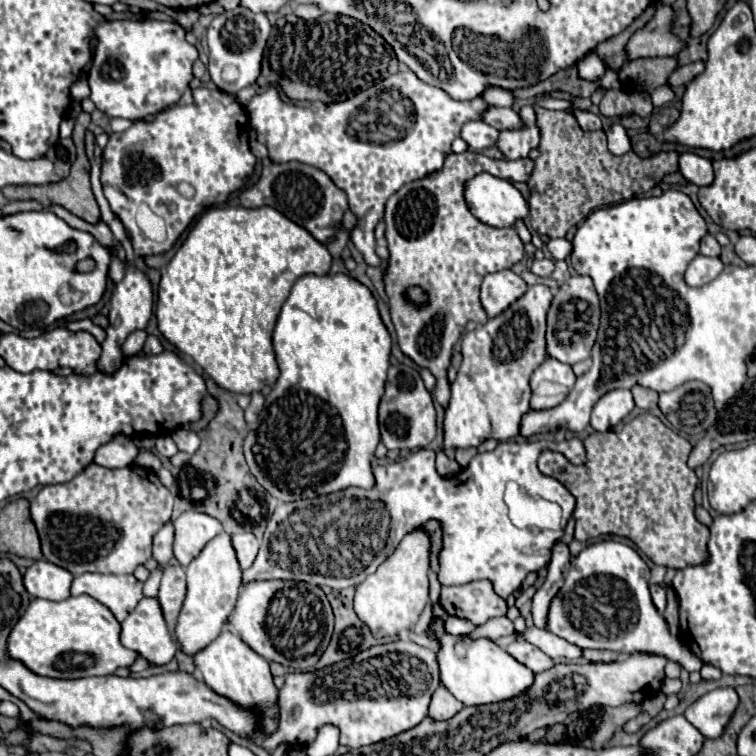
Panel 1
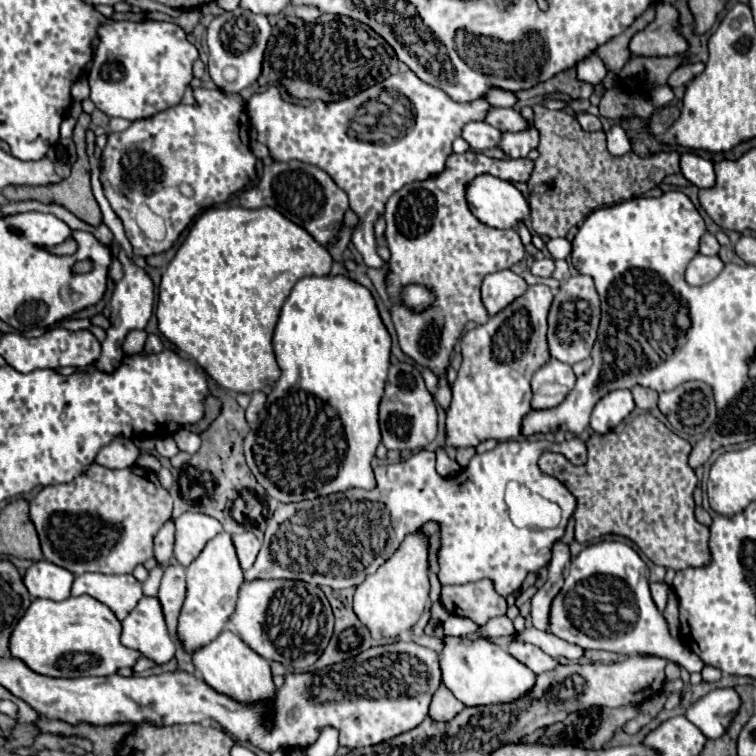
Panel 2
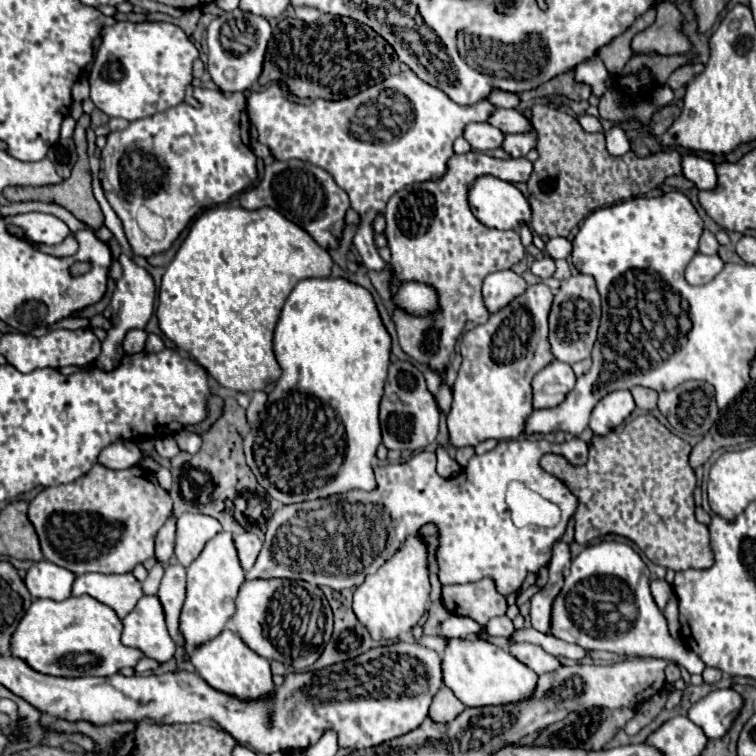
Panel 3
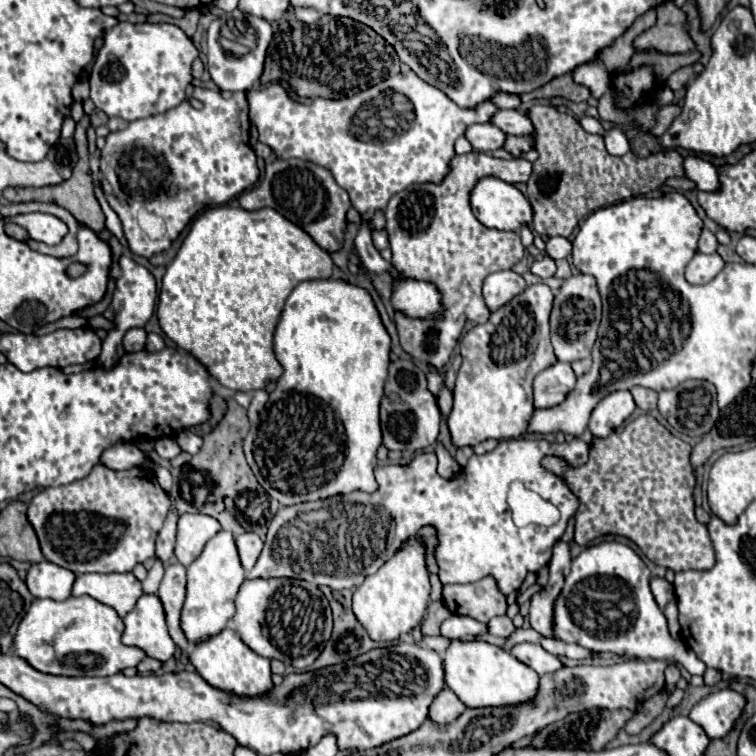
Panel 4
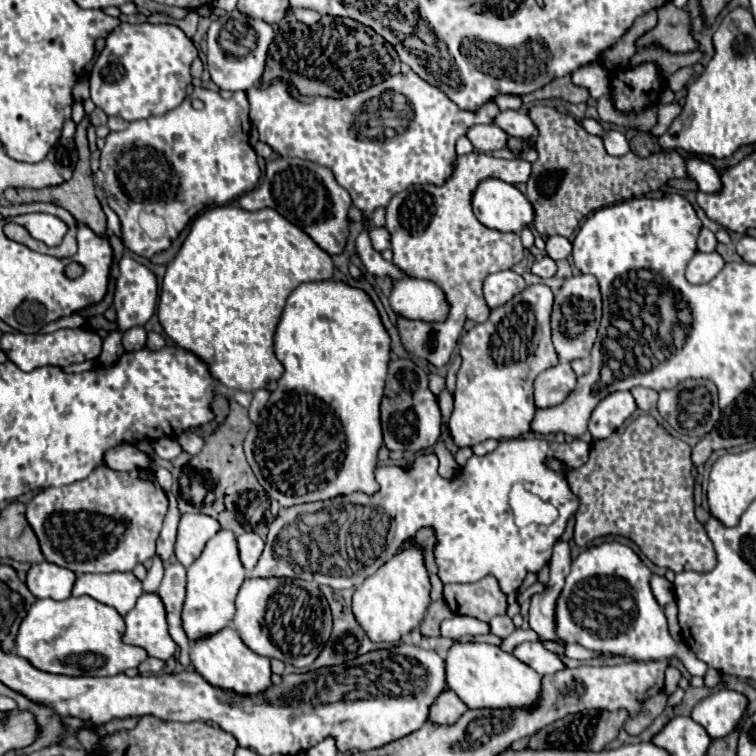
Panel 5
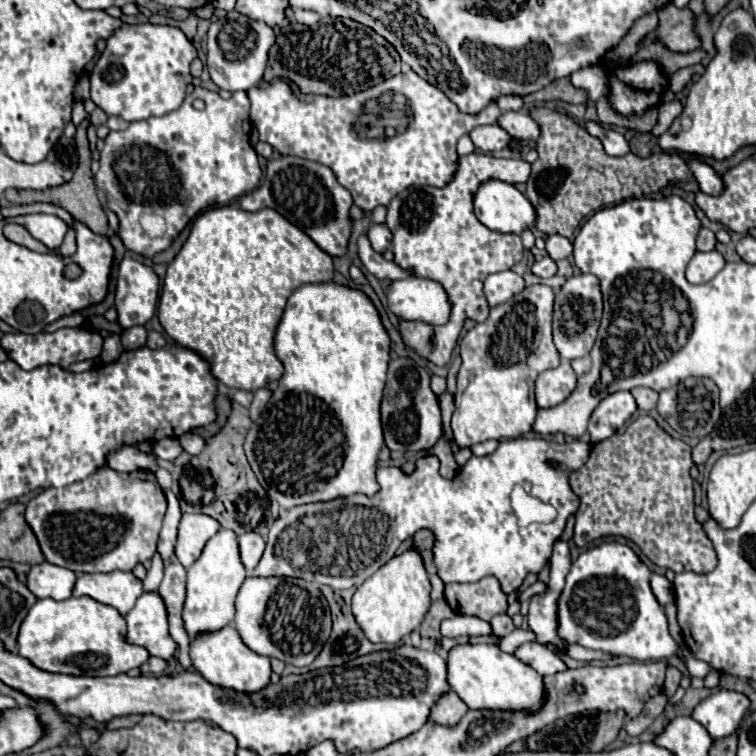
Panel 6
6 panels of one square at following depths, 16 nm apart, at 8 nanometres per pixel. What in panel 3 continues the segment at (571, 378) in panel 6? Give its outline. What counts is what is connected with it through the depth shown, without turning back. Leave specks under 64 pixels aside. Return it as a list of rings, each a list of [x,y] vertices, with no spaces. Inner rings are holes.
[[[552,362],[534,376],[534,408],[552,408],[564,402],[566,394],[574,388],[576,376],[564,362]]]

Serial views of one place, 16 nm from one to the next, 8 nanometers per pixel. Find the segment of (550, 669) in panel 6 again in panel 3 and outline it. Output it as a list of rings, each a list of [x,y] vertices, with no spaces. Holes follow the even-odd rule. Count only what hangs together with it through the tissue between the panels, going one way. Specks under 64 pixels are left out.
[[[512,644],[508,650],[514,658],[518,658],[522,664],[526,664],[528,668],[532,668],[536,674],[546,674],[546,672],[554,672],[556,668],[560,668],[560,660],[554,658],[552,654],[544,652],[540,646],[536,644]]]

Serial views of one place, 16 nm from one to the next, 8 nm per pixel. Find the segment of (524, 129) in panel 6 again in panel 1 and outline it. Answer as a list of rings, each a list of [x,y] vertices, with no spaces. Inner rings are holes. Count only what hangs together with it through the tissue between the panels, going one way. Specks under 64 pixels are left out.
[[[488,108],[484,114],[484,122],[488,122],[490,126],[498,128],[498,130],[512,130],[512,128],[520,128],[520,124],[524,124],[520,120],[520,114],[514,112],[512,108]]]

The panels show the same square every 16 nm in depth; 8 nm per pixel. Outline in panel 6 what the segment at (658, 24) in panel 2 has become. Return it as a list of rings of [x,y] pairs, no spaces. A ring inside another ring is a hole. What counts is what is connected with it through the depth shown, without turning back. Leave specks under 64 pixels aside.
[[[674,4],[658,10],[660,26],[654,36],[662,38],[666,46],[674,52],[690,52],[702,46],[702,40],[696,34],[696,18],[690,8],[678,10]]]

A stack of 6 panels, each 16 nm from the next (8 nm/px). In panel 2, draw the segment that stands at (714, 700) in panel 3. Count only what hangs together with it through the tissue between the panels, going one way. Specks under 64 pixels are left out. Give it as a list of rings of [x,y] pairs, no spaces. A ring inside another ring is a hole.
[[[718,688],[692,704],[686,712],[686,718],[696,724],[704,736],[720,738],[728,730],[740,704],[742,700],[734,688]]]

